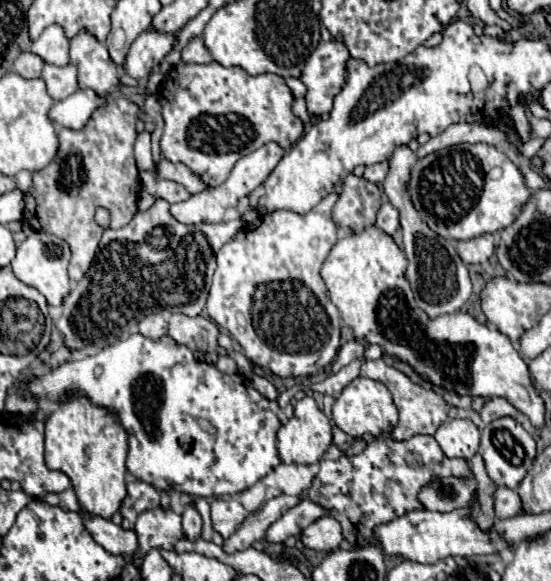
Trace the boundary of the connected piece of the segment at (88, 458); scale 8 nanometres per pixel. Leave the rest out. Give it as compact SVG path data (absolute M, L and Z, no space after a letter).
M76 396L60 404L46 420L46 466L64 472L78 496L80 508L90 516L112 520L126 498L128 438L116 416Z

